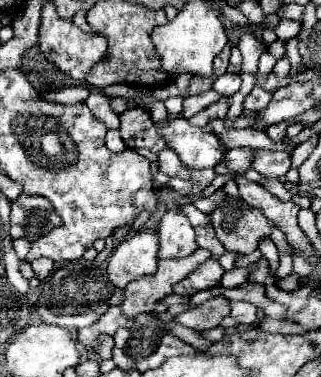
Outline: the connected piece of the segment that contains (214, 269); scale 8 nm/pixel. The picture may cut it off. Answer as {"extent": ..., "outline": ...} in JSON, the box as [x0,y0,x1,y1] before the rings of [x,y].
{"extent":[174,258,224,298],"outline":[[[208,258],[208,262],[200,264],[188,278],[180,280],[174,286],[174,294],[180,294],[180,296],[188,296],[190,298],[198,290],[214,288],[220,282],[222,274],[224,274],[224,268],[220,266],[220,262],[214,260],[214,258]]]}

